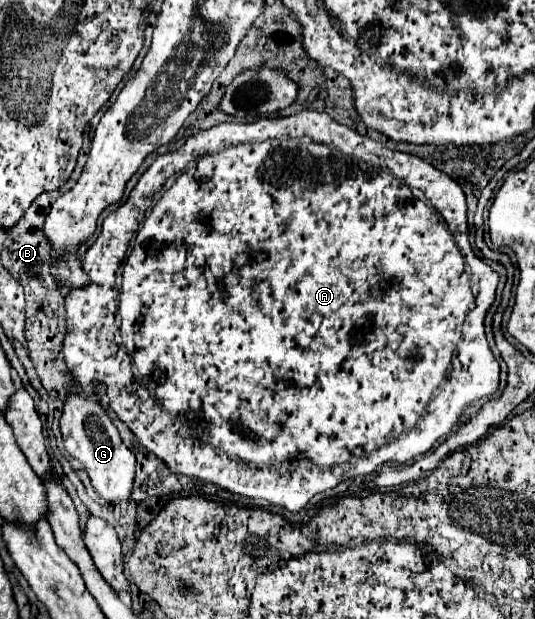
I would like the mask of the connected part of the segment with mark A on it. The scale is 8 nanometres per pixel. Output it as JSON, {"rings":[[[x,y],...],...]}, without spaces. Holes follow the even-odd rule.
{"rings":[[[307,110],[307,112],[299,112],[297,116],[289,116],[289,118],[279,116],[279,118],[259,118],[259,120],[253,120],[253,122],[223,122],[223,124],[217,124],[217,126],[213,126],[213,128],[209,128],[209,130],[201,130],[201,132],[193,134],[191,138],[185,140],[185,144],[183,144],[179,150],[173,150],[173,152],[167,152],[167,154],[161,154],[161,156],[155,158],[155,162],[143,172],[143,176],[139,178],[137,186],[131,190],[127,202],[121,204],[117,210],[113,210],[113,212],[103,220],[101,234],[99,234],[99,238],[89,246],[89,250],[85,252],[85,258],[83,258],[81,264],[83,264],[83,272],[87,272],[91,284],[87,284],[87,286],[83,286],[83,288],[71,288],[71,290],[67,292],[67,296],[65,296],[67,334],[65,334],[65,340],[63,340],[63,354],[65,354],[67,368],[69,368],[71,376],[73,376],[73,380],[79,384],[79,388],[87,390],[89,386],[103,384],[103,386],[105,386],[105,392],[107,392],[107,398],[109,398],[109,408],[117,414],[117,418],[119,418],[121,422],[125,422],[125,424],[129,426],[129,430],[137,436],[139,444],[141,444],[143,448],[147,448],[149,452],[153,452],[157,458],[161,458],[161,460],[165,462],[165,466],[167,466],[173,474],[193,476],[193,478],[199,478],[199,480],[203,480],[203,482],[211,482],[211,484],[215,484],[215,486],[219,486],[219,488],[223,488],[223,490],[229,490],[229,492],[233,492],[233,494],[241,494],[241,496],[245,496],[245,498],[261,498],[261,500],[267,500],[267,502],[271,502],[271,504],[279,504],[279,506],[287,508],[287,510],[293,512],[293,514],[301,512],[315,494],[330,490],[341,482],[347,480],[352,481],[353,478],[357,478],[357,476],[367,476],[377,472],[377,468],[381,468],[383,464],[391,464],[391,462],[403,464],[403,462],[407,462],[407,460],[413,460],[413,458],[417,458],[417,456],[427,454],[427,452],[435,446],[435,442],[439,442],[443,436],[449,436],[449,434],[451,434],[451,430],[459,424],[461,416],[465,414],[465,410],[467,410],[473,402],[477,402],[477,400],[481,400],[481,398],[487,398],[487,396],[491,396],[491,394],[495,394],[495,392],[499,390],[499,362],[497,362],[495,356],[491,354],[489,344],[487,344],[487,338],[485,338],[485,314],[487,314],[487,310],[491,308],[491,304],[495,302],[495,290],[497,290],[497,284],[499,284],[499,274],[497,274],[491,266],[487,266],[479,256],[475,256],[473,250],[471,250],[471,244],[469,244],[469,226],[467,226],[467,204],[465,204],[463,188],[461,188],[451,176],[445,176],[441,170],[437,170],[435,166],[431,166],[429,162],[425,162],[425,160],[419,158],[419,156],[405,154],[405,152],[397,152],[397,150],[389,150],[389,148],[385,148],[385,146],[379,148],[379,152],[375,152],[375,140],[371,140],[371,138],[367,138],[367,136],[357,136],[353,130],[349,130],[349,128],[343,126],[343,124],[337,124],[337,122],[331,120],[327,114],[319,114],[319,112]],[[387,168],[389,168],[395,176],[407,180],[407,184],[409,184],[411,188],[423,190],[425,198],[427,198],[431,204],[427,204],[427,200],[423,200],[423,196],[415,196],[415,192],[411,192],[411,188],[407,188],[407,184],[403,184],[403,180],[391,176],[391,172],[387,172]],[[171,176],[177,176],[177,178],[175,178],[175,182],[163,192],[163,188],[165,188],[165,184],[167,184],[167,180],[169,180]],[[131,238],[133,238],[133,248],[131,248],[131,254],[129,254],[129,258],[127,258],[127,262],[125,262],[125,268],[123,268],[123,284],[121,284],[121,290],[117,292],[117,282],[115,282],[117,270],[119,270],[119,266],[121,266],[121,262],[123,262],[123,258],[125,258],[125,254],[127,254],[127,246],[129,246]],[[115,304],[119,304],[121,328],[119,328],[119,322],[117,322],[117,316],[115,316]],[[187,428],[191,428],[191,432],[195,432],[195,436],[199,436],[199,440],[203,440],[203,444],[199,444]],[[275,468],[279,468],[279,470],[299,468],[299,470],[281,474],[281,472],[277,472]]]}

